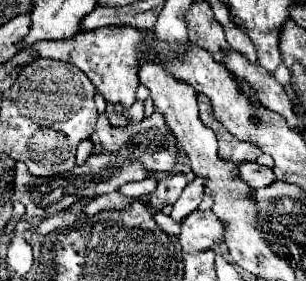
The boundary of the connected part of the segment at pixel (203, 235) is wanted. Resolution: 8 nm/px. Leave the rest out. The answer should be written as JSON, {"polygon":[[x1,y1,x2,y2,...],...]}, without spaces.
{"polygon":[[193,211,181,227,179,245,183,253,201,253,223,241,225,223,213,211]]}

